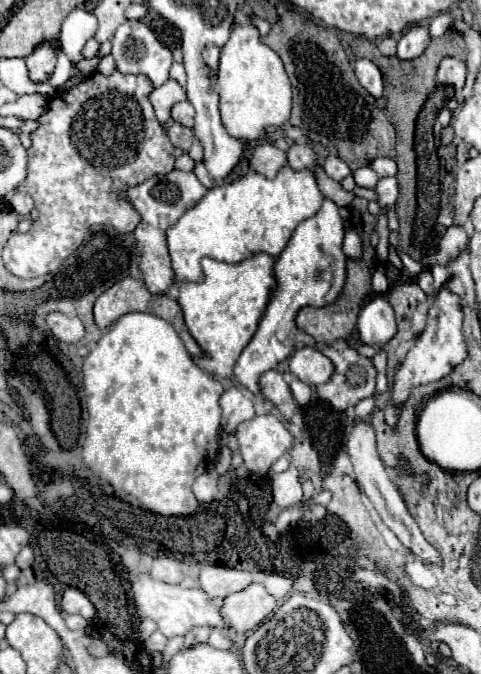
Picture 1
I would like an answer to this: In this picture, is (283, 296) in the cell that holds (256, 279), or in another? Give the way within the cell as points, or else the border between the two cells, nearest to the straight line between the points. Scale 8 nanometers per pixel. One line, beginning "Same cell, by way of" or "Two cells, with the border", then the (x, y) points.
Two cells, with the border (237, 361), (244, 348), (246, 348), (254, 334), (256, 334), (262, 316), (276, 289), (277, 282), (274, 268), (277, 257)

